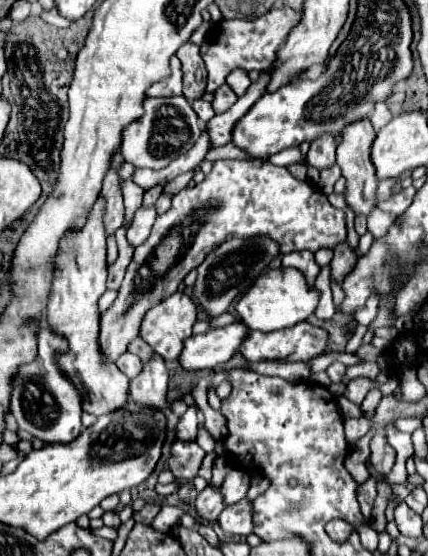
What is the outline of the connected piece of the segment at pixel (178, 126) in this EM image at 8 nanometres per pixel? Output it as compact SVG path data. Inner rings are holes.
M147 97L143 101L143 107L143 117L129 123L123 131L121 155L135 167L159 171L161 167L167 167L177 155L183 155L185 151L189 151L189 147L193 147L193 143L201 135L201 129L197 125L199 119L185 97Z

